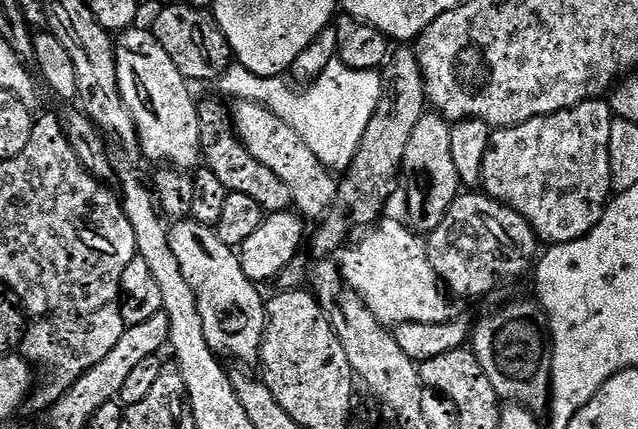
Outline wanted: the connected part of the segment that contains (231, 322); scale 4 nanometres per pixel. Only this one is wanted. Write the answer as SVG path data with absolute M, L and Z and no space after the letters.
M192 219L173 221L172 224L168 226L168 231L171 251L175 251L175 259L179 259L179 271L183 271L183 279L187 279L187 283L191 283L191 291L195 295L197 306L199 307L199 315L203 319L203 335L207 339L209 346L213 348L213 351L217 354L218 358L226 359L225 357L234 357L234 359L237 360L237 363L245 363L241 361L256 362L261 356L261 336L265 334L265 307L267 301L264 296L261 298L261 293L257 290L260 288L258 288L251 279L247 279L247 275L241 266L240 256L238 256L231 247L227 247L227 243L219 243L219 235L217 234L216 228L200 225L199 222Z

